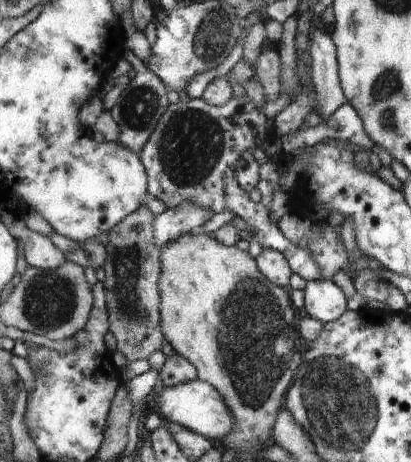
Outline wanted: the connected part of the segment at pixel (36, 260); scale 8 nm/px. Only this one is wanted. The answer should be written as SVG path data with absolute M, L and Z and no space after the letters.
M29 231L23 237L23 241L25 245L23 245L22 253L25 254L27 265L34 269L52 271L67 261L65 255L52 243L49 237Z

